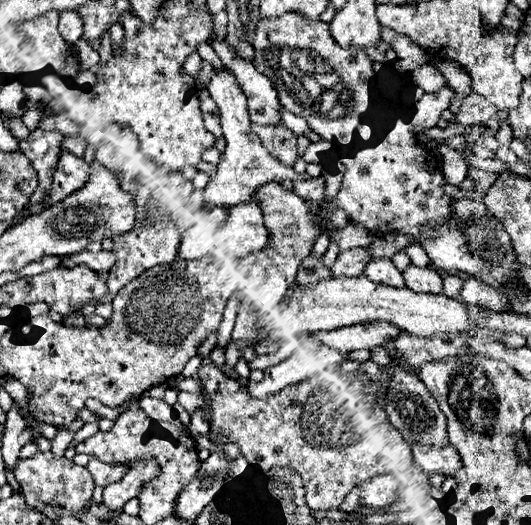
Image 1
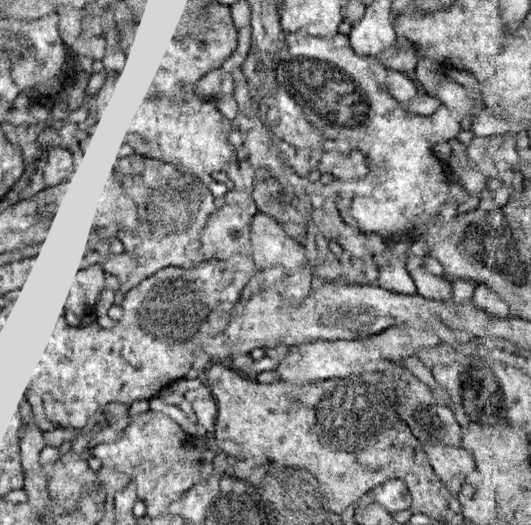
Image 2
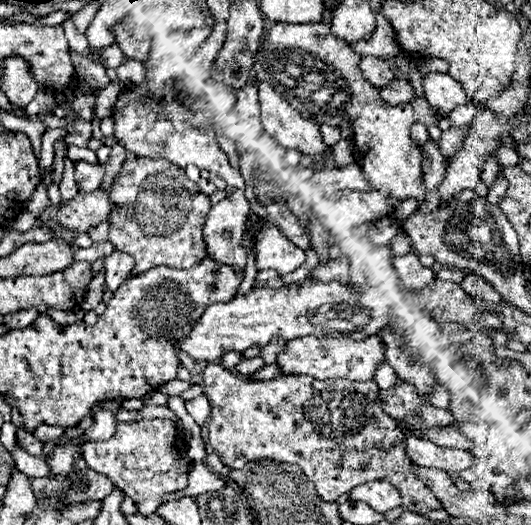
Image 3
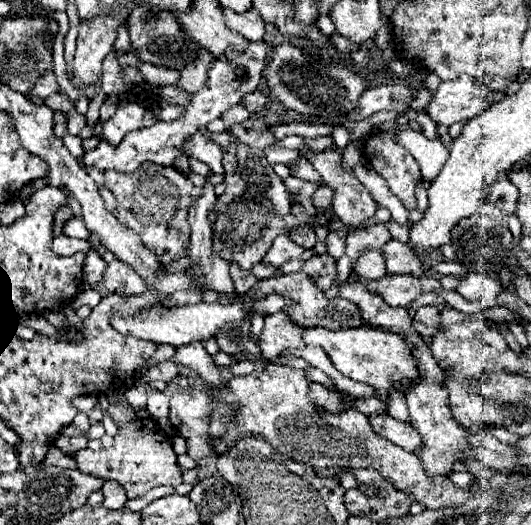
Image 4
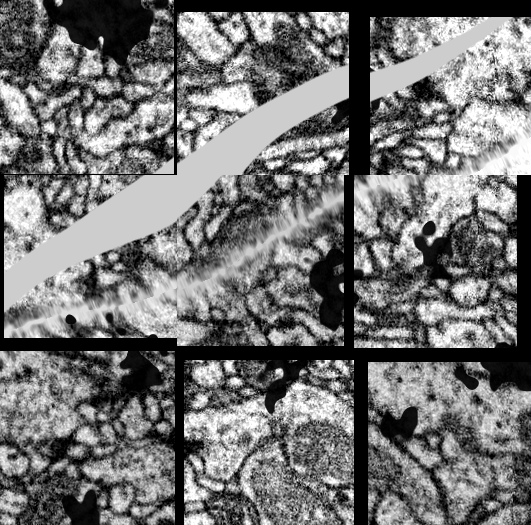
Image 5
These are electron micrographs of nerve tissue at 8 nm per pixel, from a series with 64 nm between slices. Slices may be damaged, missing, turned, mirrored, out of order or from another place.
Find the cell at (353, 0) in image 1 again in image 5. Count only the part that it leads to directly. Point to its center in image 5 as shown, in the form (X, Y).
(336, 22)

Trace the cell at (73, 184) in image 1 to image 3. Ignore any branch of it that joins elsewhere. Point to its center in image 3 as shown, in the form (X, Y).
(87, 177)

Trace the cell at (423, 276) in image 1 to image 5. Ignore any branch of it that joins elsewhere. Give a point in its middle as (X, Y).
(381, 249)

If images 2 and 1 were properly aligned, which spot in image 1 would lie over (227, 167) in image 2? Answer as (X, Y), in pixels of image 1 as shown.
(208, 156)

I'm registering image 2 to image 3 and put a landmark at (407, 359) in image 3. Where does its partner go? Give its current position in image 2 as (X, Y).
(411, 358)

